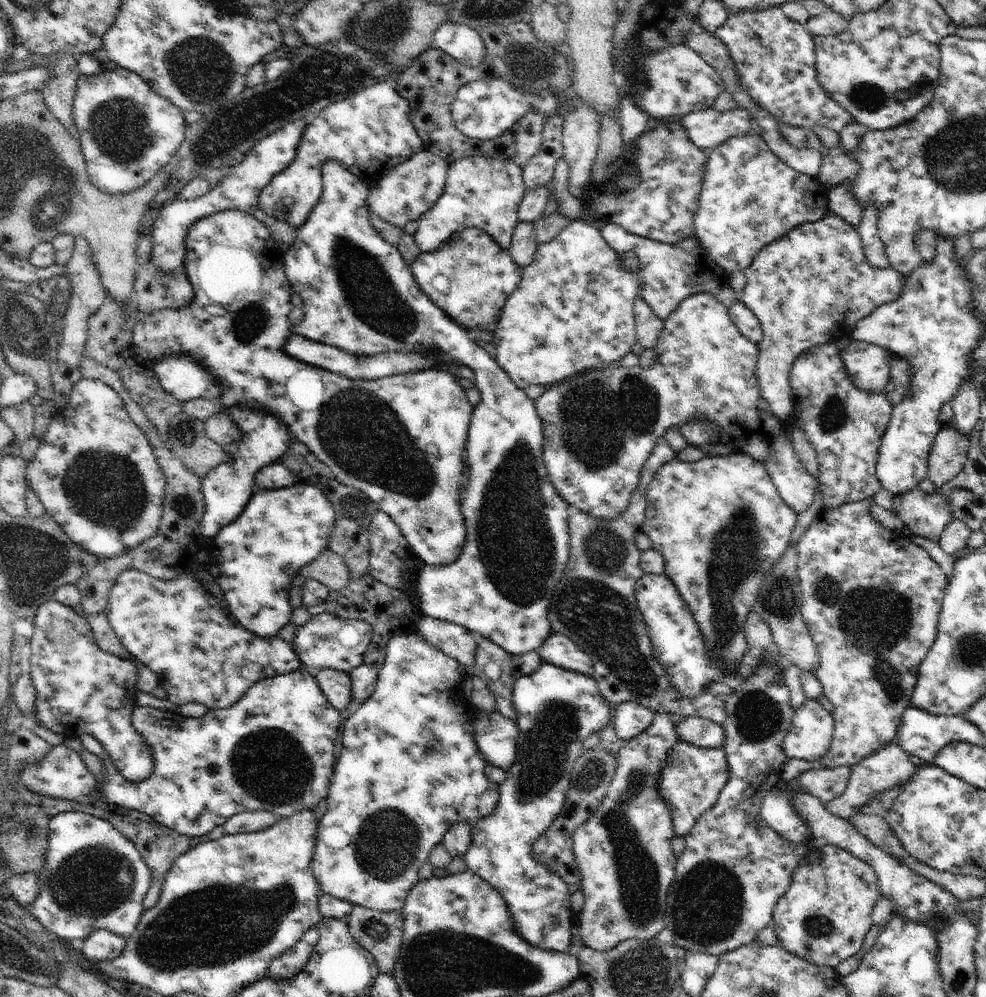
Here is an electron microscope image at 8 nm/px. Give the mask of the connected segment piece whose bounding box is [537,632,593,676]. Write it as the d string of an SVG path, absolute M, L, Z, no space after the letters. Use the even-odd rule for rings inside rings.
M560 632L552 633L544 644L537 648L537 651L543 662L586 676L592 672L591 658L570 638Z

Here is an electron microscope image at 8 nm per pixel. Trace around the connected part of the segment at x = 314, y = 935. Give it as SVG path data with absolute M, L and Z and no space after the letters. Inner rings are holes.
M312 926L310 930L300 936L300 940L288 948L284 954L276 956L270 963L268 975L272 980L292 980L296 974L304 970L312 952L319 940L319 926Z

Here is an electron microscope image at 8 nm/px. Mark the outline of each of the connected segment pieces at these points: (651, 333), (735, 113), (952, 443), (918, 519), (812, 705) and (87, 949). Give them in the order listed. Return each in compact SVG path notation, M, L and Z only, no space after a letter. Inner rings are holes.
M637 299L633 304L635 316L636 340L641 344L643 350L655 348L660 332L664 328L664 321L654 314L652 308L642 299Z
M713 107L691 112L678 124L688 132L690 140L702 150L716 150L728 138L753 132L753 121L744 107L731 111L718 111Z
M952 424L942 425L936 435L927 460L927 478L936 488L941 488L947 480L956 478L967 459L970 439L960 434Z
M916 486L905 493L894 495L893 512L905 524L905 530L933 542L940 542L944 528L954 522L954 512L948 496L942 492L927 494Z
M806 699L795 709L791 727L783 740L787 758L814 762L824 758L830 748L835 729L833 714L818 699Z
M100 928L84 938L81 948L90 962L102 962L102 960L106 962L106 960L114 960L116 956L120 956L127 939L127 937L118 936L118 934L112 934Z

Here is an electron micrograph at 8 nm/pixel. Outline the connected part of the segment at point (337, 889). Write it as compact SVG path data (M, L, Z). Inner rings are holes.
M416 632L393 638L386 645L385 663L377 672L376 690L344 722L344 728L342 729L342 749L340 757L333 766L329 795L325 798L328 802L328 810L319 820L317 843L311 860L312 874L314 874L314 878L320 886L321 894L328 894L328 896L334 896L338 900L346 900L352 906L364 906L364 908L370 908L370 910L379 910L380 912L400 911L404 906L408 893L412 890L414 884L419 882L418 870L428 860L428 856L436 848L436 844L442 842L443 835L452 824L458 822L473 824L476 820L480 820L484 816L490 816L494 812L494 808L498 804L498 798L500 798L500 792L498 792L498 785L486 778L484 768L486 768L487 762L480 754L474 740L474 728L472 728L474 704L464 698L462 684L460 684L460 678L467 670L464 666L460 666L456 660L442 654L437 648L428 644Z

